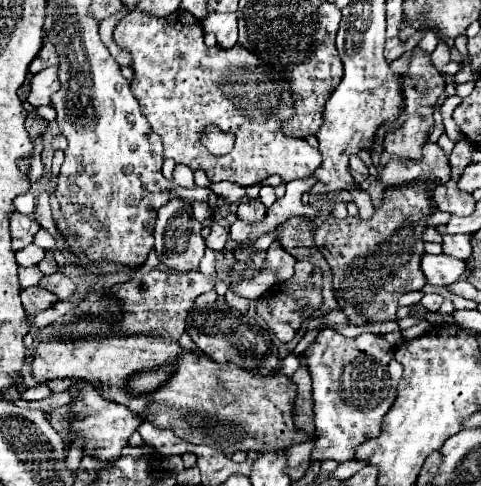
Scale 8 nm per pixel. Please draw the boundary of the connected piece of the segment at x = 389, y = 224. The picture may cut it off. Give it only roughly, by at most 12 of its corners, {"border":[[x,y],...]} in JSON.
{"border":[[432,188],[314,232],[348,324],[396,320],[422,290]]}

